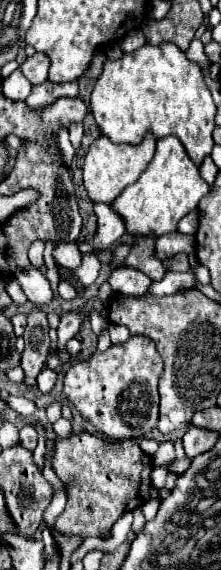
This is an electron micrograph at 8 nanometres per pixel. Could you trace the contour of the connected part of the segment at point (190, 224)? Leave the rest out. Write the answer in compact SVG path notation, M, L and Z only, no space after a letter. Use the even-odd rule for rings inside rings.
M191 211L189 215L185 215L179 225L177 225L177 231L179 233L185 233L185 235L193 235L197 231L197 219L199 219L199 211Z

